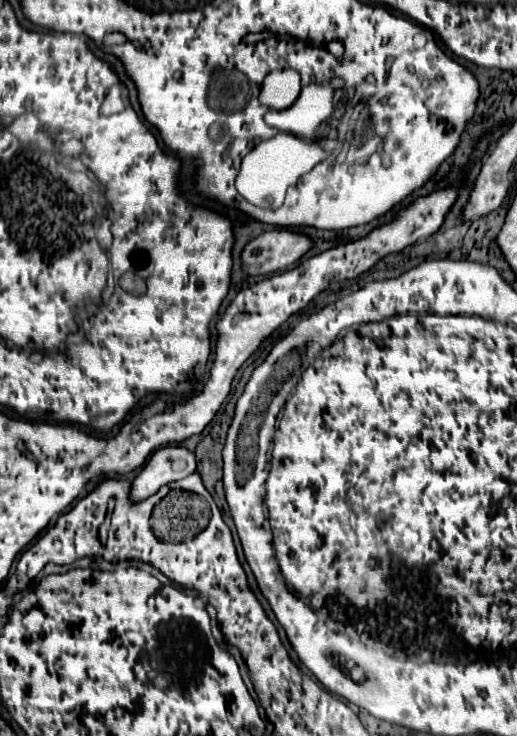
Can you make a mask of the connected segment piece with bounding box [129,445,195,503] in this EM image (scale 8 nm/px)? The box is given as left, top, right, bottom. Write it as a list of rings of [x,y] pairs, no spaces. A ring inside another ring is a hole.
[[[179,445],[157,449],[149,457],[149,465],[145,463],[133,477],[129,499],[131,503],[139,503],[141,499],[155,495],[163,485],[179,481],[191,473],[195,473],[195,455],[191,451]]]

